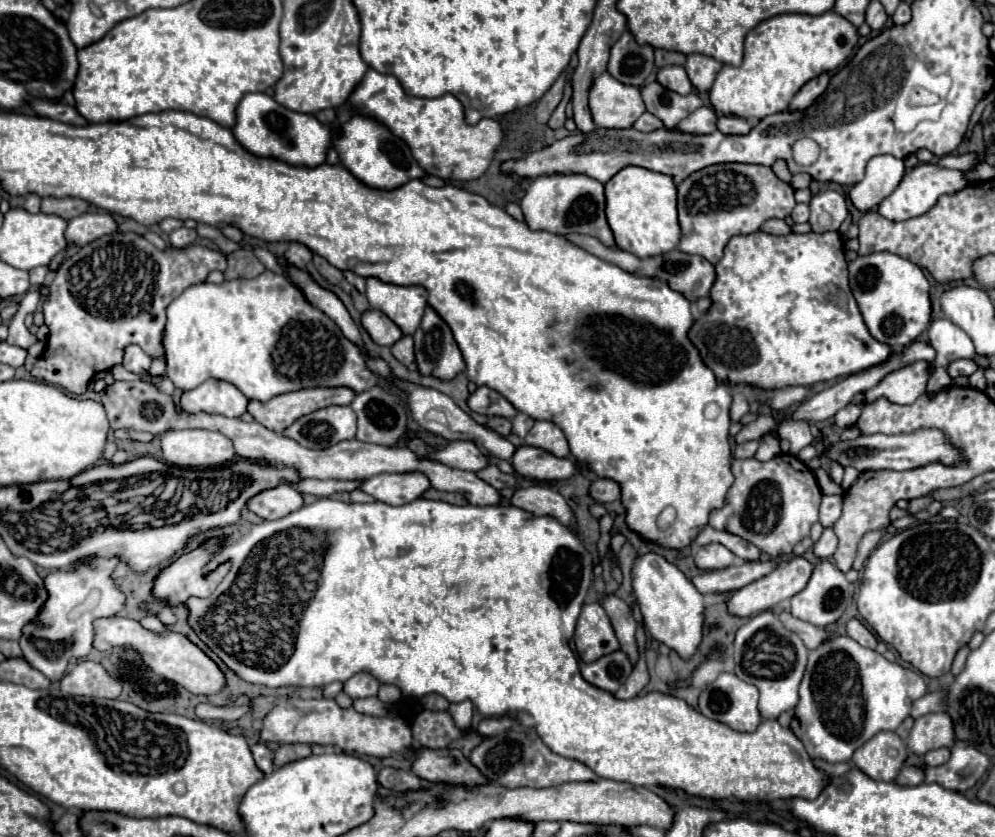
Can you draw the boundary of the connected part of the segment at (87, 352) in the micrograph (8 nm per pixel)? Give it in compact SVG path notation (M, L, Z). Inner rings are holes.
M111 233L81 247L79 253L63 261L49 287L43 303L45 325L49 327L47 349L33 365L31 375L81 395L97 373L121 363L123 351L131 343L139 345L149 357L163 359L161 341L167 305L187 287L203 283L211 271L225 271L225 267L227 257L221 251L203 245L159 251L135 233Z

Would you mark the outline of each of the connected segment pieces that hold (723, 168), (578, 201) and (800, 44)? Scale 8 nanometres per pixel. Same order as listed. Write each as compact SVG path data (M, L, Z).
M721 163L699 169L679 185L679 223L683 239L677 249L689 255L701 255L715 265L723 257L723 249L731 237L751 235L767 219L785 219L793 207L793 187L783 183L771 167Z
M555 173L555 175L541 175L537 177L525 197L521 199L521 209L525 215L525 223L533 231L549 231L557 235L567 233L585 233L597 237L607 247L617 247L611 227L605 217L605 185L593 177L583 173Z
M827 11L823 15L775 15L761 21L745 37L745 57L739 67L723 67L709 91L717 113L761 121L767 115L785 111L793 95L821 73L841 69L853 55L859 33L845 17Z

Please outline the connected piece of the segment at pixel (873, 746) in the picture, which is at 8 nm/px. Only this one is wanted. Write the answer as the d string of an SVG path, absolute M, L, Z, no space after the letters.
M881 731L853 753L853 763L877 781L893 781L907 757L909 749L899 735Z

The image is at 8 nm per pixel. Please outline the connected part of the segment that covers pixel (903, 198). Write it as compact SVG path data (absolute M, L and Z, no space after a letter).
M919 163L915 165L911 171L905 173L903 181L899 183L899 187L881 201L879 205L879 213L891 221L905 221L905 219L913 219L919 217L923 213L927 213L941 195L953 195L959 193L961 189L965 189L969 185L969 181L965 179L963 171L957 169L945 169L939 167L937 163Z

